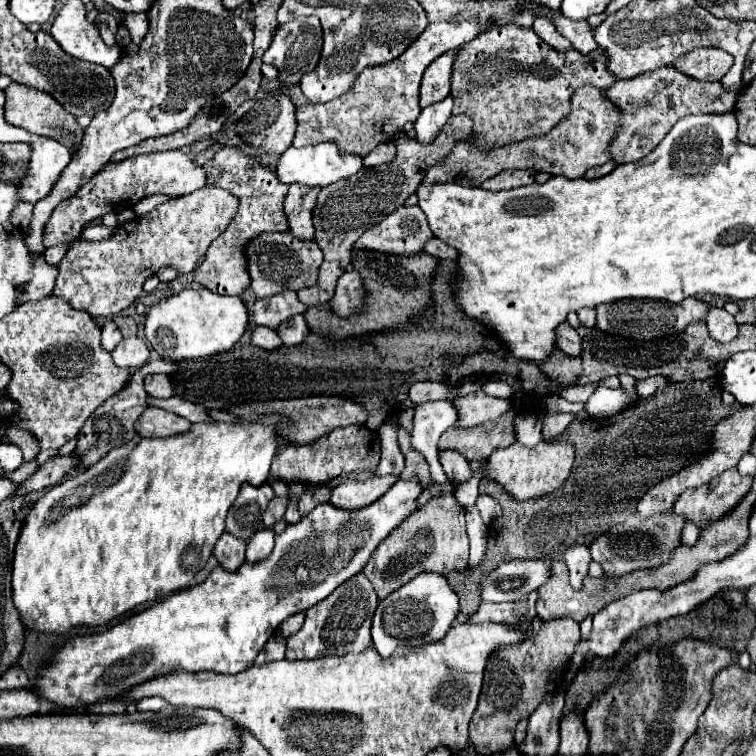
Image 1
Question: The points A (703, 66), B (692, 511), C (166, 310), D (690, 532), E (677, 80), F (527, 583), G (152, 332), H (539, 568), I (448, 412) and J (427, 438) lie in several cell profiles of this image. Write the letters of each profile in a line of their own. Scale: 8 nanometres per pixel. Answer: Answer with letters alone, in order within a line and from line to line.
A
B
C G
D
E
F H
I J

